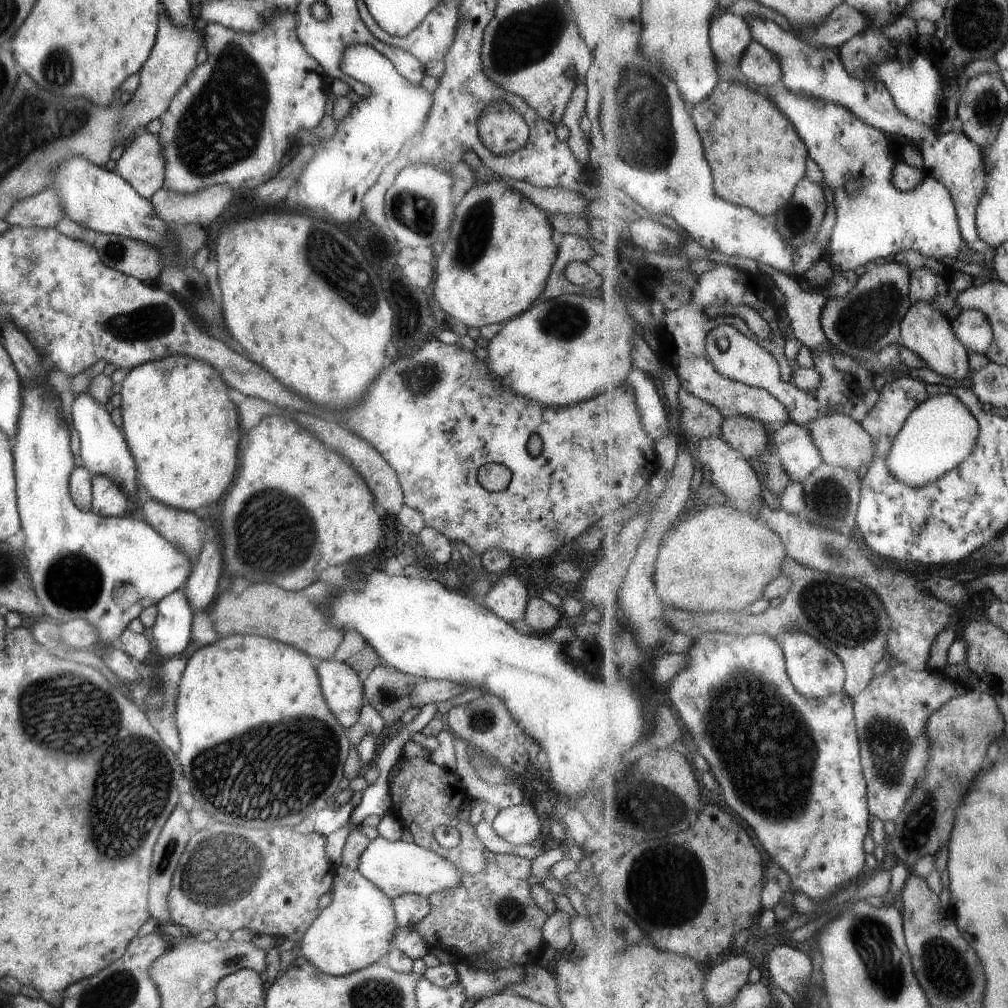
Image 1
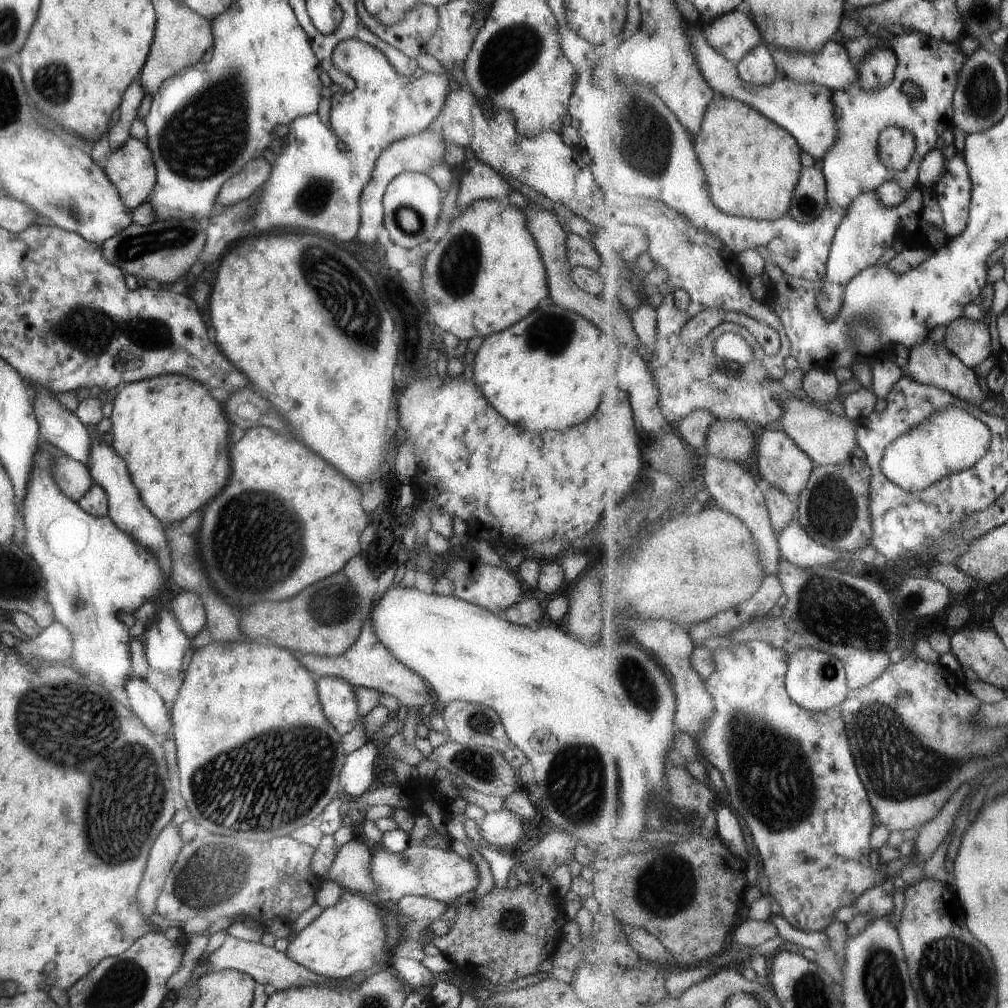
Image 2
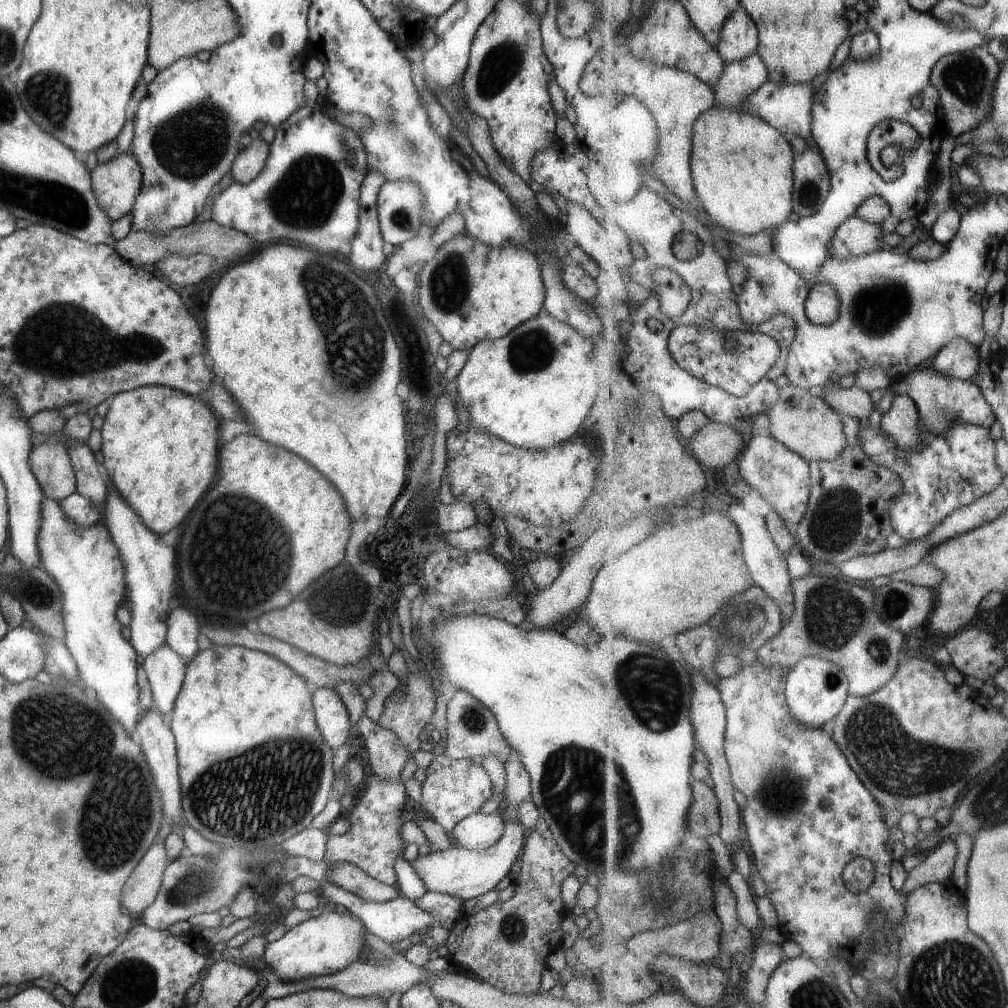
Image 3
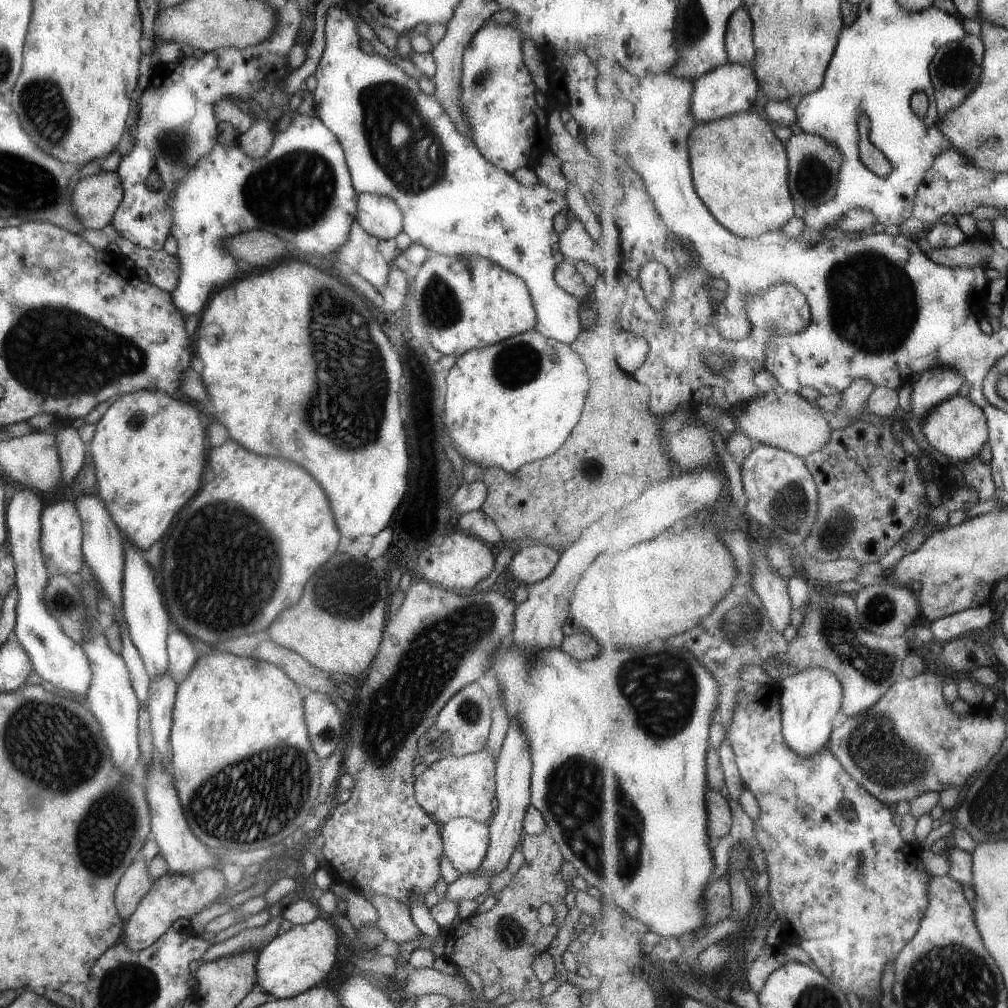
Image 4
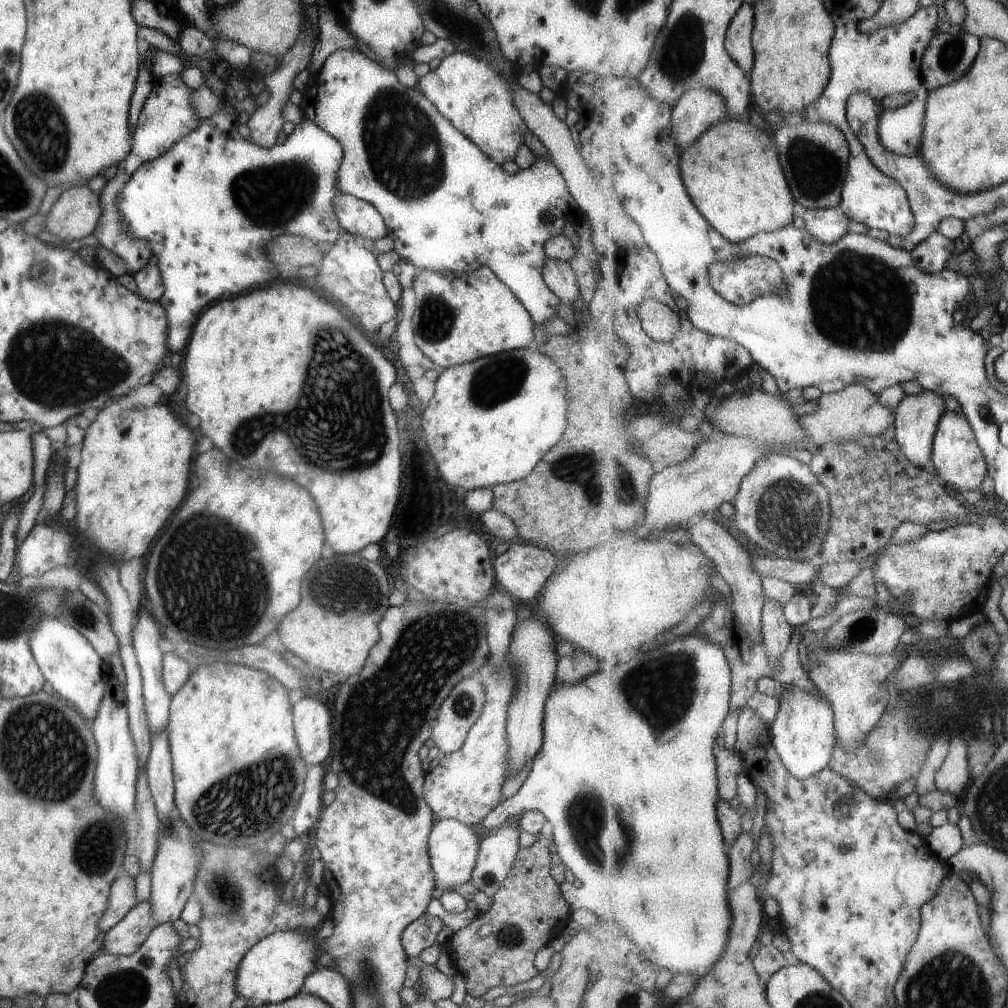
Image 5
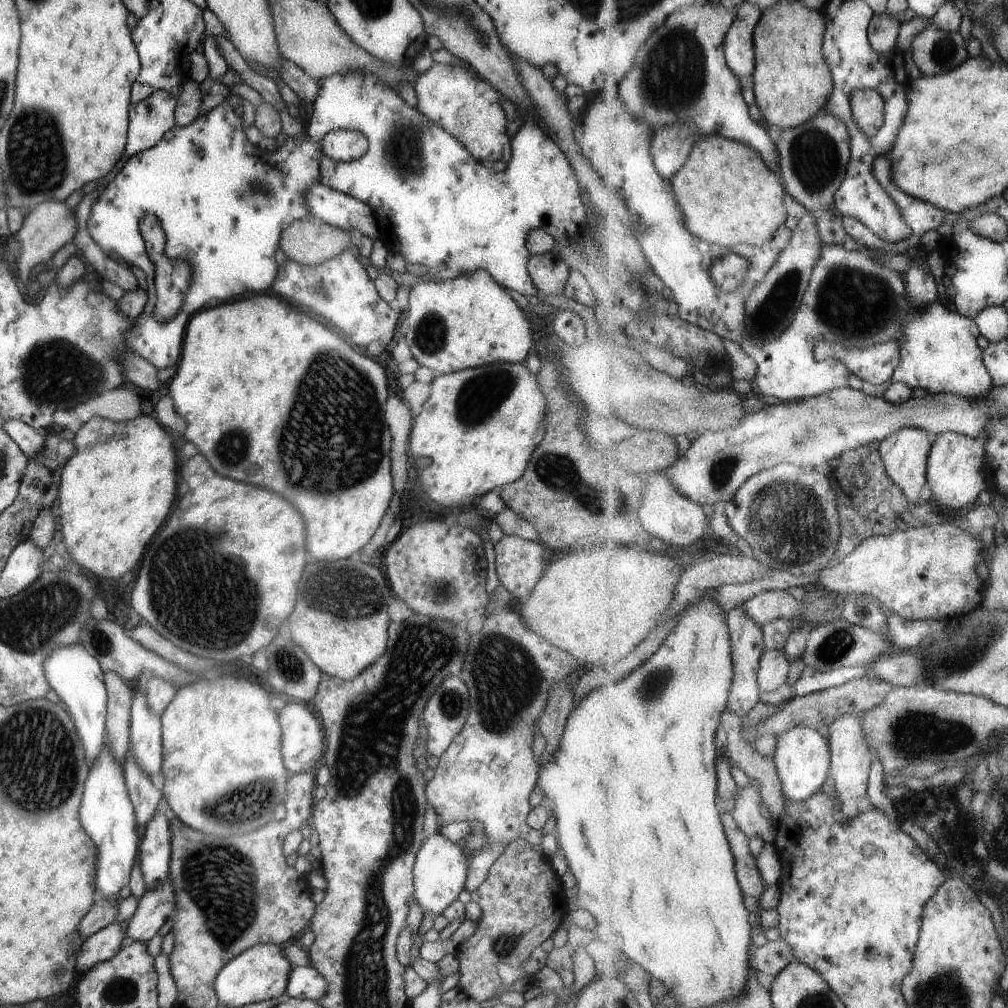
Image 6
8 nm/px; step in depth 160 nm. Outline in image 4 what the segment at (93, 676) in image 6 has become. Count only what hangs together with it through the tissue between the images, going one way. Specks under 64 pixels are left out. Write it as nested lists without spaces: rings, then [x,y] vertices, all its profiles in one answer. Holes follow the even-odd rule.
[[[27,487],[16,488],[7,502],[5,526],[9,554],[14,564],[14,587],[17,591],[15,618],[12,633],[24,648],[32,668],[48,688],[57,692],[86,694],[91,669],[85,653],[78,643],[73,642],[47,612],[43,602],[43,589],[49,574],[46,572],[44,558],[40,549],[41,500]]]

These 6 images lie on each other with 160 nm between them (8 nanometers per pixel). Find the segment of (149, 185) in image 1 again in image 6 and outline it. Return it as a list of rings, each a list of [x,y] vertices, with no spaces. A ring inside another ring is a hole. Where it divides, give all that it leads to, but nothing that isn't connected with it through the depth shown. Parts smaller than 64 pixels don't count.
[[[51,199],[34,206],[14,236],[21,243],[14,265],[17,268],[15,274],[17,278],[22,282],[27,281],[41,263],[51,258],[65,242],[72,240],[75,231],[76,218],[74,217],[74,212],[65,205],[64,200]]]

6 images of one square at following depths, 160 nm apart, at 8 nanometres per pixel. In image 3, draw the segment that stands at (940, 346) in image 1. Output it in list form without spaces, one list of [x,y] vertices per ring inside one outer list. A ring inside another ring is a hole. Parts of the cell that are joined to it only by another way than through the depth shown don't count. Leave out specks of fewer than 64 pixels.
[[[917,365],[906,377],[893,381],[890,390],[897,395],[910,396],[919,409],[921,422],[936,435],[946,433],[955,422],[968,422],[989,429],[997,419],[991,403],[987,402],[986,395],[977,383],[970,379],[945,376],[933,367]]]

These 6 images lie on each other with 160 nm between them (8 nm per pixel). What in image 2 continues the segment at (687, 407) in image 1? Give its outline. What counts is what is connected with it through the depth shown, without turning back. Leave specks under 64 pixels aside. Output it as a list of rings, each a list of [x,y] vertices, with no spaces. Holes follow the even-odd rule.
[[[696,410],[676,424],[676,431],[693,448],[705,448],[708,445],[708,432],[716,416],[706,410]]]

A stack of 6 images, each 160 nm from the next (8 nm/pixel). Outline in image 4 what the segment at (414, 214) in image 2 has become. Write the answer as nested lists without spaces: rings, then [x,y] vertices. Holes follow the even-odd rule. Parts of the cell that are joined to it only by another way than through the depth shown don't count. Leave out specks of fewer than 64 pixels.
[[[358,193],[355,221],[365,233],[377,240],[394,238],[402,231],[402,214],[392,198]]]

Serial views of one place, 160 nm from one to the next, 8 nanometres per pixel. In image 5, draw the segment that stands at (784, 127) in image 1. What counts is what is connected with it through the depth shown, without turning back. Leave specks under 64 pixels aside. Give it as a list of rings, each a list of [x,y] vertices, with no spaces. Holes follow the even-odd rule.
[[[733,118],[710,127],[690,148],[683,150],[680,156],[682,177],[695,204],[715,230],[737,244],[749,240],[756,234],[785,228],[795,220],[793,210],[796,200],[791,192],[790,183],[783,174],[777,146],[765,130],[756,127],[748,119]]]

